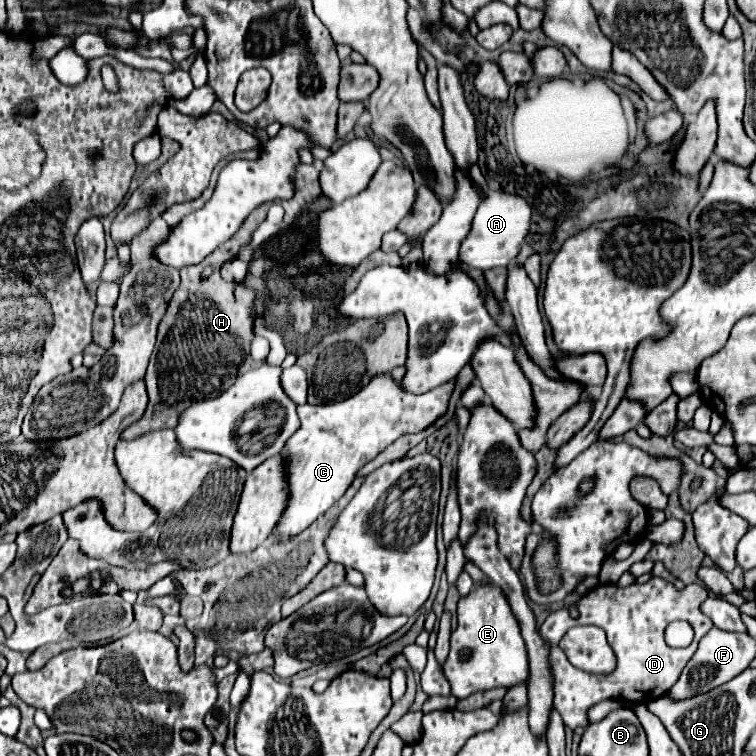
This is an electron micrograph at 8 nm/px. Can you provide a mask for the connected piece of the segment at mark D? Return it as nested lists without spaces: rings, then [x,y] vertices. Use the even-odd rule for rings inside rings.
[[[651,578],[647,584],[633,584],[633,586],[627,586],[627,588],[621,588],[621,586],[615,586],[615,584],[599,584],[597,588],[593,588],[585,596],[581,596],[579,602],[575,604],[579,614],[581,614],[577,620],[573,620],[569,616],[569,606],[553,610],[547,616],[547,620],[541,624],[539,630],[541,630],[541,636],[551,644],[551,668],[553,668],[553,676],[555,676],[555,706],[557,706],[557,712],[563,716],[565,726],[569,726],[571,730],[575,730],[577,726],[587,728],[589,726],[587,708],[591,708],[591,706],[595,706],[603,700],[619,700],[621,698],[621,700],[627,702],[627,698],[623,698],[623,696],[627,696],[627,690],[641,692],[645,700],[657,700],[663,694],[667,694],[667,690],[679,680],[685,664],[695,654],[699,640],[713,628],[713,622],[699,610],[703,600],[707,600],[707,596],[709,596],[709,590],[703,584],[687,584],[683,590],[677,590],[671,582],[667,582],[663,578]],[[673,620],[687,620],[693,626],[695,640],[689,648],[671,648],[671,646],[665,644],[663,632],[665,632],[667,624],[673,622]],[[577,624],[581,624],[581,626],[593,624],[593,626],[599,626],[599,628],[605,630],[607,640],[609,640],[609,644],[611,644],[611,648],[617,656],[617,668],[615,668],[613,674],[587,674],[583,670],[577,670],[567,660],[567,656],[563,654],[563,650],[557,644],[567,634],[567,630],[571,626],[577,626]]]

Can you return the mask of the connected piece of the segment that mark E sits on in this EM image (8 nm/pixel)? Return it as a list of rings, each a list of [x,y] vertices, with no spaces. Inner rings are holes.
[[[479,586],[469,596],[459,600],[457,630],[451,634],[451,650],[443,664],[443,672],[451,684],[451,694],[455,698],[467,698],[473,692],[499,686],[513,688],[519,682],[527,682],[529,664],[521,630],[505,594],[497,586]],[[463,648],[471,650],[471,658],[467,662],[459,660],[459,650]]]

